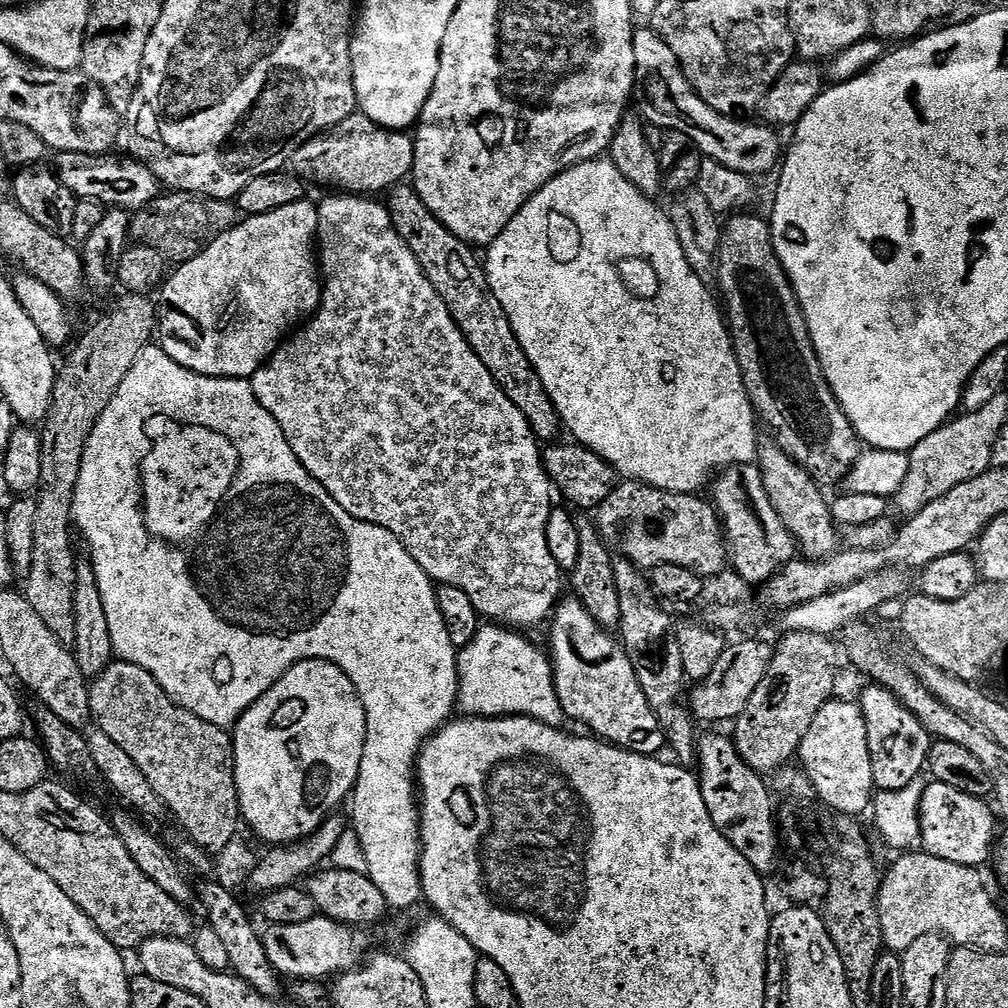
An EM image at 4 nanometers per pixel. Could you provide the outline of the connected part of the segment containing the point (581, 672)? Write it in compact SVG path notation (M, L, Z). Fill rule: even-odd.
M575 598L561 599L554 615L552 624L552 677L556 683L558 702L562 706L565 717L569 721L577 720L585 724L593 737L599 738L615 747L625 748L639 756L656 756L659 748L665 747L664 732L660 728L660 720L656 711L646 702L646 694L642 694L642 686L638 682L636 667L632 664L621 641L609 629L600 625L591 614Z

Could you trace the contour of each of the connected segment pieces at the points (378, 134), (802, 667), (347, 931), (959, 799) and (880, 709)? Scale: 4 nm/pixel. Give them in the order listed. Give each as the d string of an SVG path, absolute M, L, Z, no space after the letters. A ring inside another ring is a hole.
M353 114L335 128L306 141L294 157L301 177L333 184L333 189L348 194L387 193L411 177L415 161L416 145L407 131L383 128L363 114Z
M790 632L781 637L780 645L775 645L766 678L758 682L758 690L754 690L750 702L734 721L736 750L742 762L761 774L778 771L788 759L792 760L797 755L799 744L814 716L824 703L833 699L835 692L832 691L836 688L836 652L832 649L833 641L829 637L806 632Z
M319 914L308 921L297 925L271 925L262 932L266 957L273 969L281 977L292 976L293 981L315 980L323 981L323 976L339 977L345 972L352 971L361 963L364 952L364 940L359 936L355 927L339 924Z
M932 780L925 783L920 804L919 843L923 851L931 856L979 869L980 864L989 863L992 849L997 843L996 824L997 813L987 799L954 790L954 786L946 786L946 782Z
M873 684L867 687L858 697L858 703L867 726L869 750L872 753L873 782L878 790L900 790L921 777L934 742L917 716L888 688Z

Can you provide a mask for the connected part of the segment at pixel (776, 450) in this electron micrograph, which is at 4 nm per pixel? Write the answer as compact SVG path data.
M768 438L765 444L763 441L759 445L758 467L762 474L766 494L774 506L774 510L780 515L782 522L795 538L799 551L809 561L819 561L836 552L838 530L832 519L829 501L827 499L824 501L824 496L820 493L819 486L821 487L821 485L806 469L788 459L787 454L778 447L775 439L772 438Z

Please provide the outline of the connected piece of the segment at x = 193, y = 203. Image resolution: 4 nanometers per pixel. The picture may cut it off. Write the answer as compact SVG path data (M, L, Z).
M181 195L179 197L180 205L176 204L160 204L156 202L147 209L145 218L141 224L133 223L130 228L130 236L133 241L139 242L141 245L153 248L158 254L164 256L165 261L171 262L173 265L179 266L185 264L187 260L192 260L203 252L216 237L221 236L224 232L229 232L235 228L238 223L238 208L231 200L213 200L209 202L197 195Z

